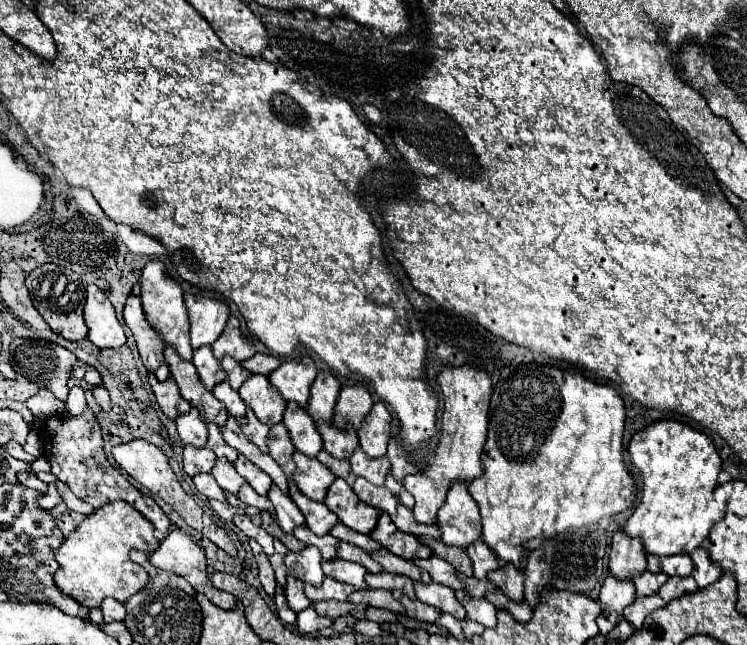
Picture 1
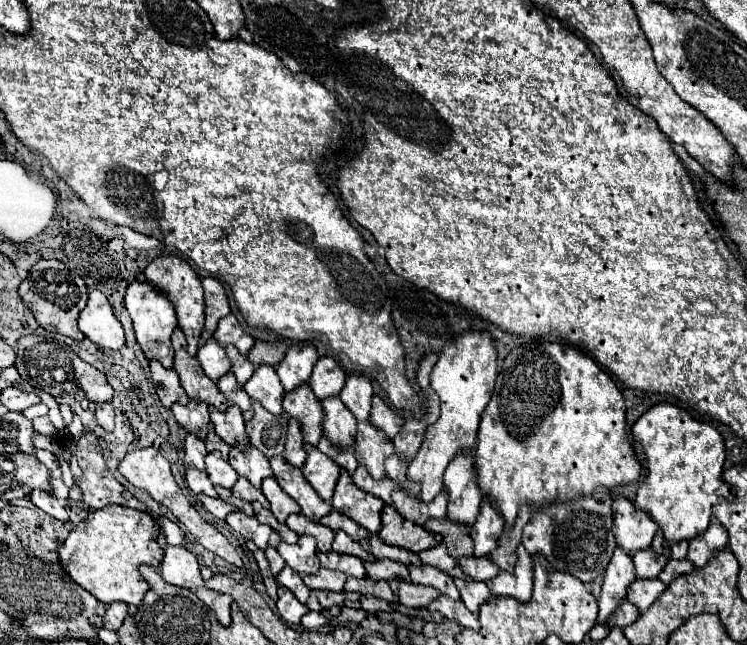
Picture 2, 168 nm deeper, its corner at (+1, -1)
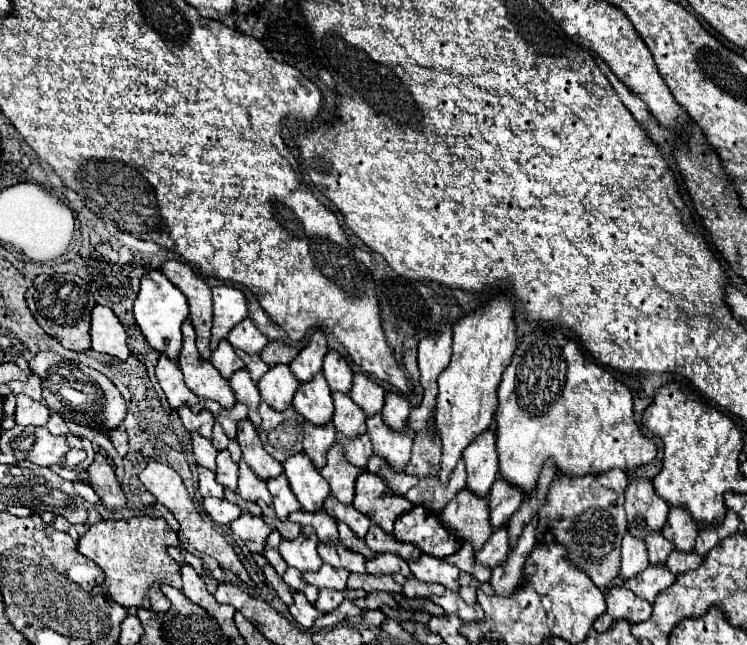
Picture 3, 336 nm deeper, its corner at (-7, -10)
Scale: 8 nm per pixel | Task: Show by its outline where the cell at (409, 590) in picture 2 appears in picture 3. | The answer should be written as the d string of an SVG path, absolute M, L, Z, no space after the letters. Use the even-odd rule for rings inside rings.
M409 578L403 584L403 594L409 596L409 598L429 598L431 594L441 596L443 592L445 592L445 586L441 586L441 584L427 584L427 582L421 582L417 578Z

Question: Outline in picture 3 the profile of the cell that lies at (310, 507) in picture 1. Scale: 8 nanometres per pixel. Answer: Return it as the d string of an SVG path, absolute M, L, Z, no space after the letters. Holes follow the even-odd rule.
M305 452L293 454L283 462L283 468L291 490L301 502L301 506L309 512L321 510L325 498L331 494L331 488L329 482L315 468L311 458Z

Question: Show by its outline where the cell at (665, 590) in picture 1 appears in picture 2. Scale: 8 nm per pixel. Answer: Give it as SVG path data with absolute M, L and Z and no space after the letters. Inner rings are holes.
M669 559L667 561L667 565L665 565L665 569L659 573L659 579L665 583L665 585L669 585L671 581L675 581L677 577L681 577L681 575L687 575L687 573L693 573L693 563L689 561L689 559L685 559L685 561L673 561L673 559Z

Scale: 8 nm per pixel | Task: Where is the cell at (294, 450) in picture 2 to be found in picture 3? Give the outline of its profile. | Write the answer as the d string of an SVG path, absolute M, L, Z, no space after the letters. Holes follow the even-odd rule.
M313 422L303 424L305 440L303 440L303 452L313 460L313 464L321 470L327 462L327 450L335 442L335 426L333 422L327 422L323 426L317 426Z

